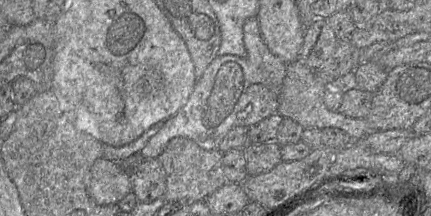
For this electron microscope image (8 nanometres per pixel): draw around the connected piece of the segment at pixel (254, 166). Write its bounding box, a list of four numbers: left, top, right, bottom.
[244,141,281,176]

